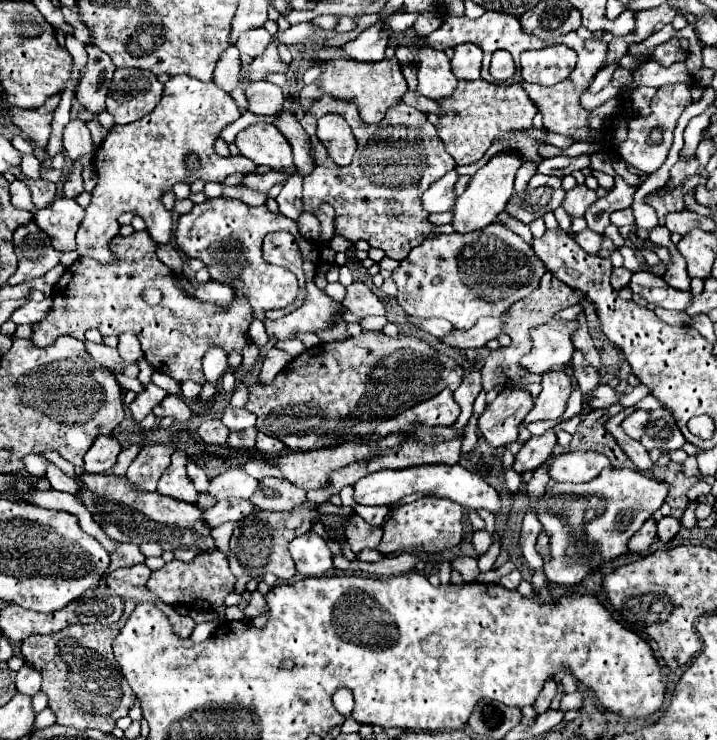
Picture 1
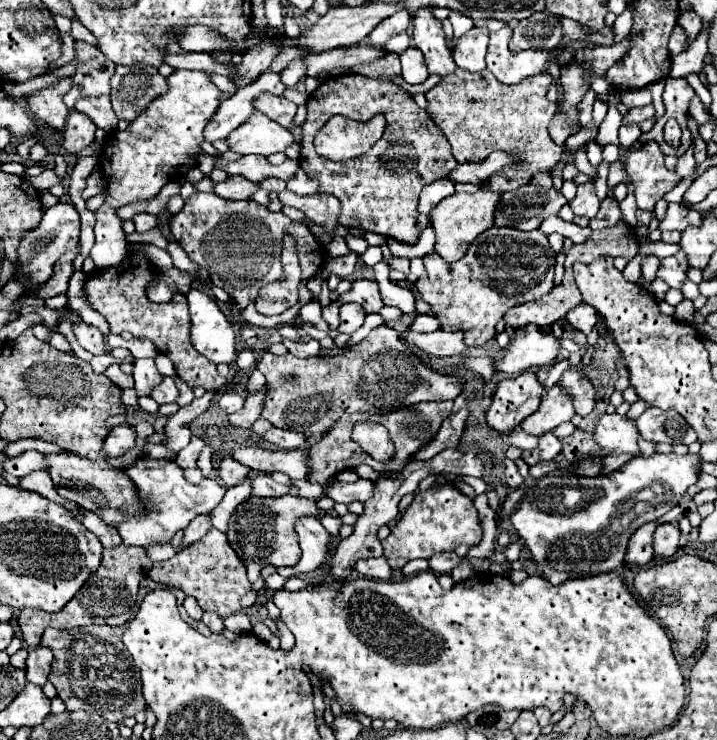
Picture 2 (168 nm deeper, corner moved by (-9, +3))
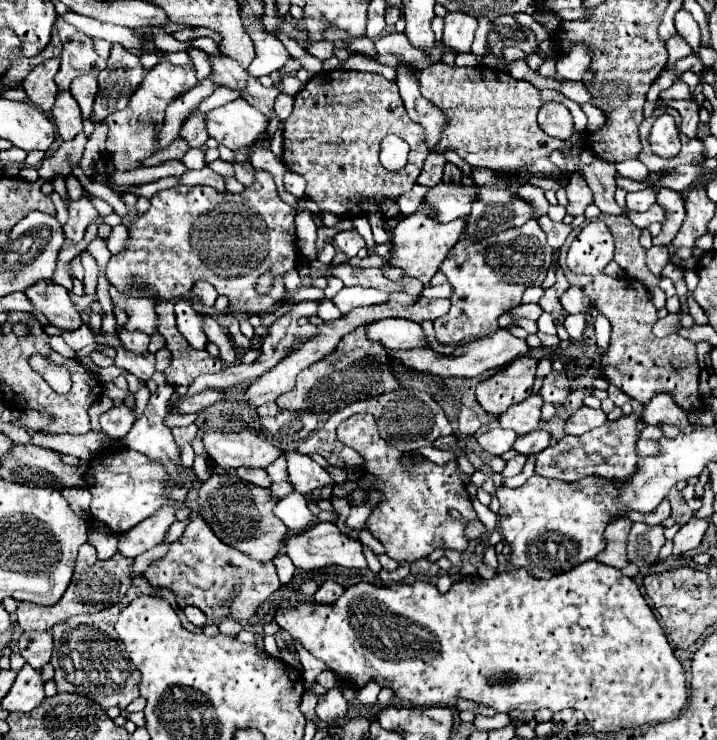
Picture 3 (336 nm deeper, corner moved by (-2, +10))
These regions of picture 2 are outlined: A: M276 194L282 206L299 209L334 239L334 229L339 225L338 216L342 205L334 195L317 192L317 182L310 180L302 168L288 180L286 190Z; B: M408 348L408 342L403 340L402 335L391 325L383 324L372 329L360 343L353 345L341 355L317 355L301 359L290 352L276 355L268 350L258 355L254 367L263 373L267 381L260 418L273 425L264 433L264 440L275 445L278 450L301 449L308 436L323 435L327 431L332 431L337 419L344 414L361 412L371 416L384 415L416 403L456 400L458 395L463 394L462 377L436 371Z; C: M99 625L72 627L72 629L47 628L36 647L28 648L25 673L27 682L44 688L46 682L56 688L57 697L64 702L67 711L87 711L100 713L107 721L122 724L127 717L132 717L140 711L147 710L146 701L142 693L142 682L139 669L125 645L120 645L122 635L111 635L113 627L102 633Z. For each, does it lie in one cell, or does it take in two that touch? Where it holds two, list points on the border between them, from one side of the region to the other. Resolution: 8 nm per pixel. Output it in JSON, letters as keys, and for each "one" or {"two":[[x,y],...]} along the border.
{"A":{"two":[[286,188],[298,194],[316,193]]},"B":{"two":[[272,426],[301,432],[307,436]]},"C":{"two":[[38,644],[45,646],[52,653],[50,669],[46,678],[48,681]]}}

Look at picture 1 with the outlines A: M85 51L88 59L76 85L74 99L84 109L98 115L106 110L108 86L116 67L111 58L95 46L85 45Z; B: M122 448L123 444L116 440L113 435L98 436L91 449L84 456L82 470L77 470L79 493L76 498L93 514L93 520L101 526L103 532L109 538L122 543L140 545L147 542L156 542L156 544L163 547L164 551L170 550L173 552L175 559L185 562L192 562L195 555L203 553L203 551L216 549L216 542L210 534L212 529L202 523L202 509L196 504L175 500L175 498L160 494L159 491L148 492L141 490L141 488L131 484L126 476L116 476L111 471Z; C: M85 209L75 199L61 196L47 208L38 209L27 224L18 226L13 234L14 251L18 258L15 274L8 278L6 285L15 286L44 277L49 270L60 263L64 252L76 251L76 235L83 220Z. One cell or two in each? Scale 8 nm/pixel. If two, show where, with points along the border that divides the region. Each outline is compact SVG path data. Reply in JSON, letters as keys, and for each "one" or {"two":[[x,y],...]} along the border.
{"A":"one","B":{"two":[[82,470],[90,470],[92,472],[110,471]]},"C":{"two":[[34,219],[33,221],[47,237],[50,245],[61,253]]}}

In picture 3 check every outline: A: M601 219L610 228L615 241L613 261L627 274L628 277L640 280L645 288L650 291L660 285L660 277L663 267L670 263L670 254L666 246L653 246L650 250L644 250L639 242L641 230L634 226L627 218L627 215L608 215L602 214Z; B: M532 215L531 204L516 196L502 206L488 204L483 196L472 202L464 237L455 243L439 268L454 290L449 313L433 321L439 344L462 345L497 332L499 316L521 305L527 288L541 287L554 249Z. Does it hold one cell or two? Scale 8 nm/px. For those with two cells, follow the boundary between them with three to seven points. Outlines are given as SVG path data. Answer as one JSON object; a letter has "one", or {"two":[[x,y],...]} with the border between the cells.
{"A":{"two":[[646,250],[646,267],[659,277]]},"B":{"two":[[531,219],[527,219],[519,226],[484,236],[474,242],[463,238]]}}

